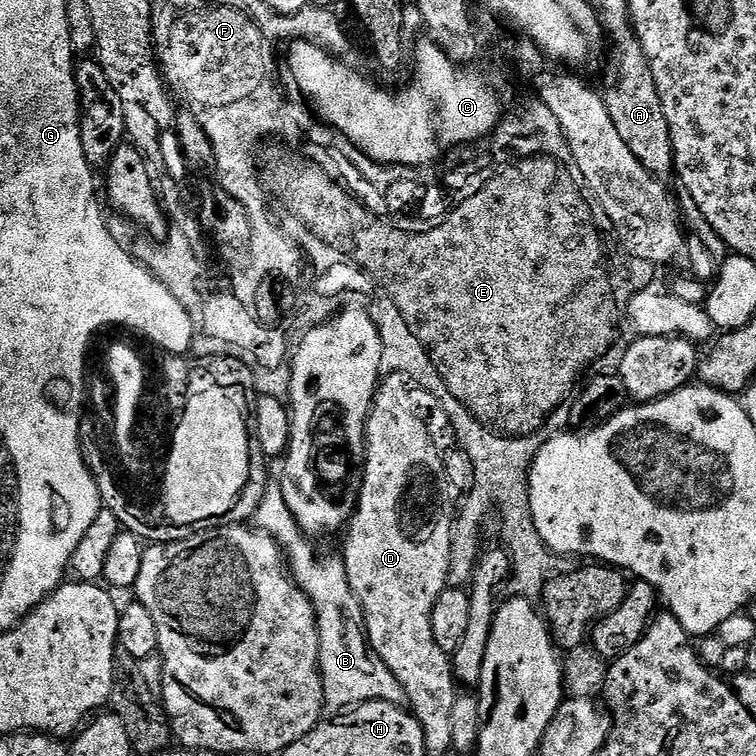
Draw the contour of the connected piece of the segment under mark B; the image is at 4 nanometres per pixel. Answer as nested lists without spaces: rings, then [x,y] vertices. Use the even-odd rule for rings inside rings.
[[[269,483],[266,494],[254,517],[254,524],[259,531],[264,532],[270,538],[274,538],[276,545],[286,557],[286,571],[292,581],[299,586],[310,598],[310,602],[316,611],[316,629],[318,630],[318,658],[320,659],[320,677],[325,695],[342,694],[348,696],[349,705],[359,706],[366,702],[390,702],[391,704],[407,705],[406,690],[402,690],[402,682],[390,674],[386,662],[378,658],[378,654],[368,645],[368,633],[364,631],[364,611],[354,594],[350,590],[350,584],[346,578],[343,559],[332,556],[319,556],[316,553],[313,537],[298,526],[294,514],[290,514],[290,506],[286,506],[286,498],[282,498],[282,490],[279,483]]]

